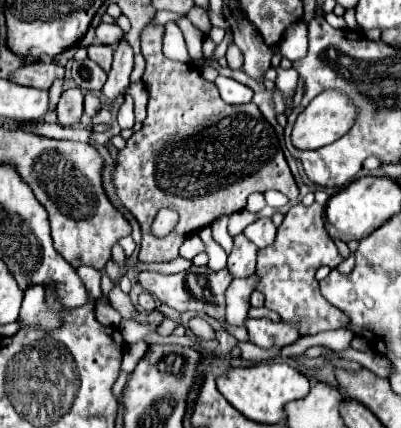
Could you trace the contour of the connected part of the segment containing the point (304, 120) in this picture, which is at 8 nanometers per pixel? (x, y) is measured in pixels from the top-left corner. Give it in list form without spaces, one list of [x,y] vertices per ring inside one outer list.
[[[323,92],[295,120],[291,142],[299,150],[317,150],[339,140],[355,118],[355,106],[345,94]]]

